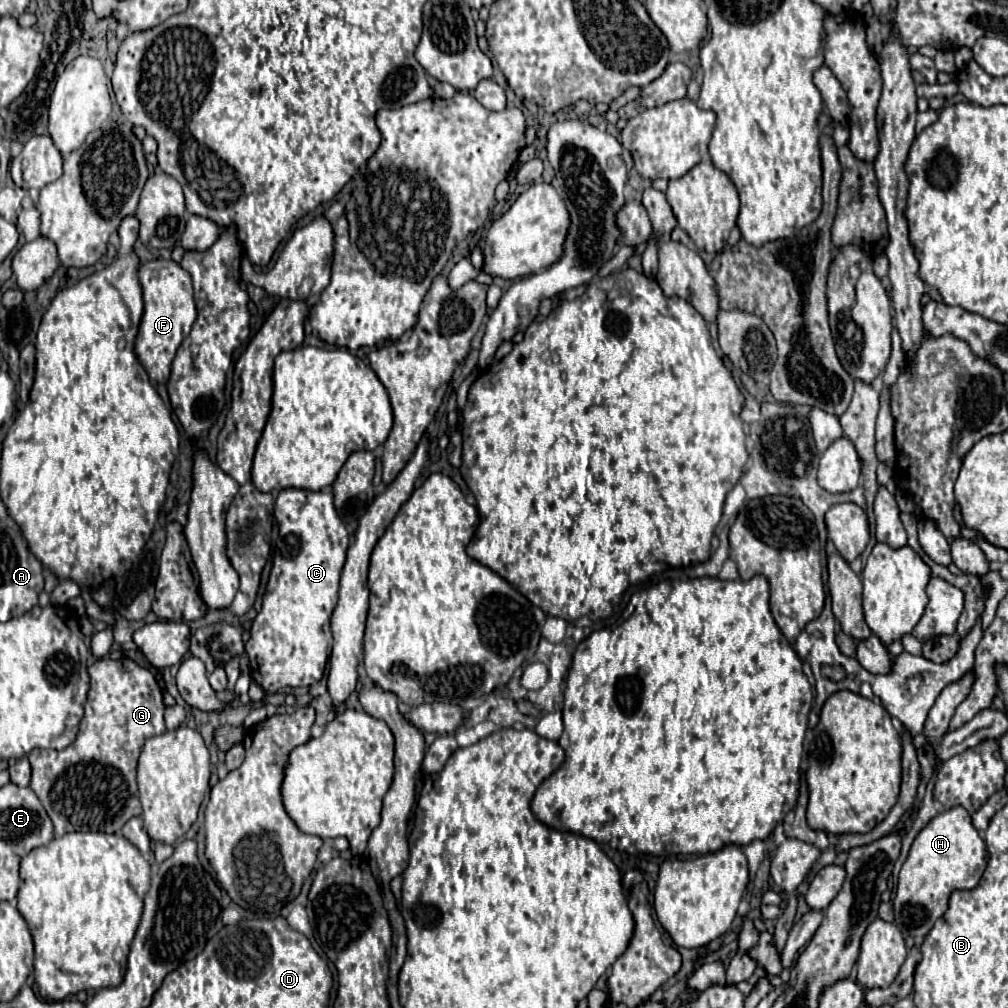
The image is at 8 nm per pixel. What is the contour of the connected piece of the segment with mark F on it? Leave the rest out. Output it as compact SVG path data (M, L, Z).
M153 260L141 266L139 280L143 286L145 312L139 326L139 338L135 342L135 354L143 362L153 382L165 382L171 374L175 352L181 346L183 338L191 332L191 326L197 318L191 276L173 260Z

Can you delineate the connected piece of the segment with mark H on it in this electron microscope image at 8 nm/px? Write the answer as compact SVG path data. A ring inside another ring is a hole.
M961 806L937 814L915 838L909 856L899 872L897 894L893 898L895 924L905 936L921 940L933 924L945 914L949 898L955 890L973 890L981 876L985 862L985 842L971 824L971 816Z

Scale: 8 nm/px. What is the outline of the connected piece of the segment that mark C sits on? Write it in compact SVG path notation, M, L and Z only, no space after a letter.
M297 488L281 490L275 500L275 518L279 522L279 538L275 540L273 568L269 574L267 590L263 594L261 610L251 626L251 640L245 646L245 652L249 656L251 678L267 694L275 694L283 688L307 688L323 678L323 670L331 654L329 618L337 602L339 576L349 546L347 528L335 510L333 494L329 490L321 492Z

